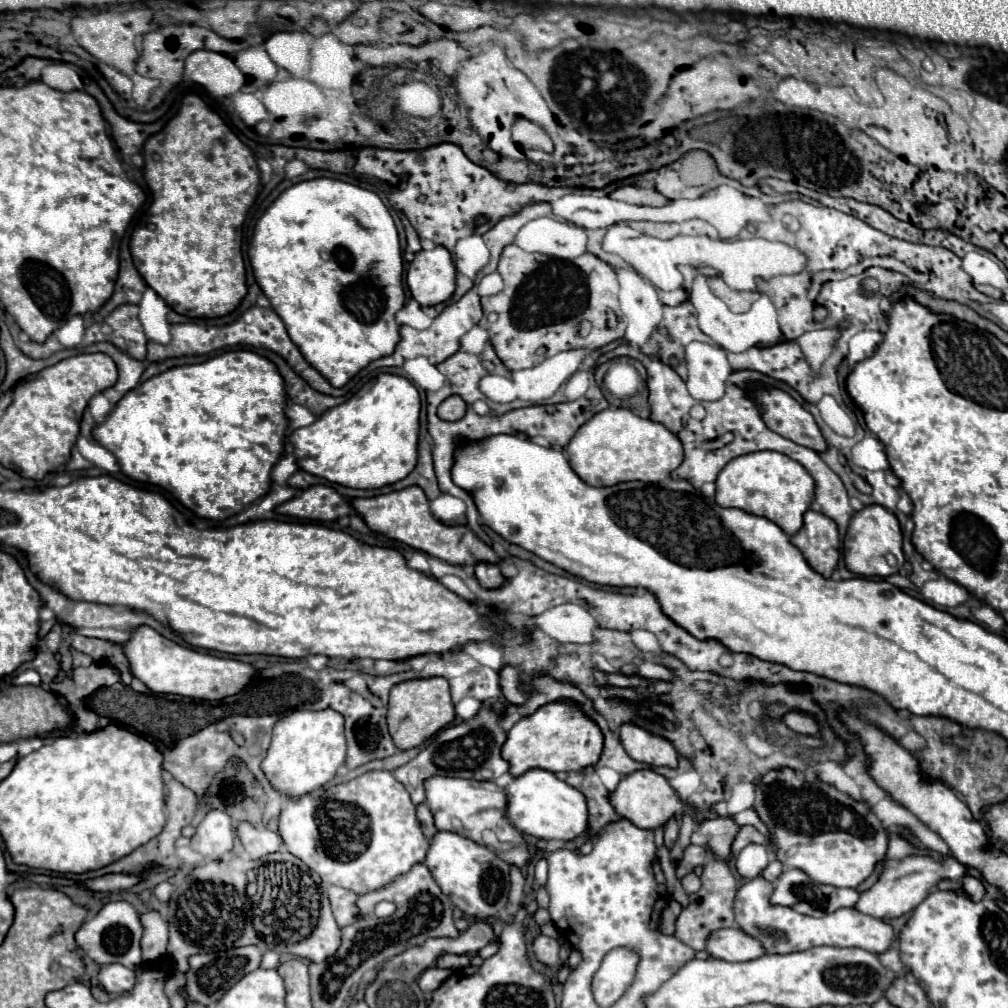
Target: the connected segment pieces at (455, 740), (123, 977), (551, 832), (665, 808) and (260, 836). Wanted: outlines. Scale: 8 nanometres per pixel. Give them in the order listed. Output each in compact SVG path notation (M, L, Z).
M480 708L478 714L460 724L452 724L438 732L438 736L424 748L414 760L396 768L394 778L404 784L414 804L422 804L424 798L424 780L440 774L440 776L458 776L458 778L474 778L474 780L494 780L508 772L510 764L500 756L500 748L506 742L506 732L500 722L504 712L496 712L496 708Z
M106 964L98 972L100 986L110 994L130 992L134 986L134 972L122 964Z
M532 768L524 772L522 776L512 778L504 786L508 794L508 804L506 804L506 816L510 824L520 830L522 834L530 834L536 838L544 840L562 840L570 842L588 828L588 808L586 808L586 798L566 784L564 780L556 778L552 772L542 770L542 768Z
M648 768L622 776L618 788L610 792L610 804L622 818L630 820L638 828L648 828L648 830L656 830L658 826L666 824L668 818L684 812L684 802L678 798L678 794L666 782L666 778Z
M240 822L236 828L236 834L242 842L242 846L246 848L246 852L250 852L252 858L260 858L262 854L268 852L276 852L282 846L282 840L276 832L272 830L260 830L248 822Z

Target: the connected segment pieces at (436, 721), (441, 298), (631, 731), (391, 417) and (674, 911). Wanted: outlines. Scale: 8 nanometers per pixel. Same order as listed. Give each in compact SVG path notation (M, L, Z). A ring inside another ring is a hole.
M438 676L414 678L414 680L394 684L392 690L390 690L390 702L388 702L386 718L388 718L390 736L400 750L420 746L432 734L436 734L444 726L452 724L454 716L456 716L454 714L454 704L452 704L452 698L450 698L450 688L448 688L446 678L438 678ZM412 714L414 714L414 724L412 724Z
M444 246L420 250L408 266L408 288L420 306L446 302L456 290L456 268Z
M624 722L618 734L630 758L644 762L648 766L668 766L668 768L678 766L678 754L670 740L652 734L634 722Z
M378 374L350 400L326 410L310 426L290 434L300 470L350 488L382 488L406 478L418 460L420 394L416 386L396 374Z
M670 900L670 904L664 908L662 920L660 920L660 928L664 934L674 934L674 922L676 922L676 916L680 914L680 910L682 910L682 906L676 900Z

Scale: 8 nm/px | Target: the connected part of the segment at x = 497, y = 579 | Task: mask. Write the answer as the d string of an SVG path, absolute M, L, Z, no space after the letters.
M480 562L476 564L476 578L484 588L500 588L504 582L504 576L496 564Z

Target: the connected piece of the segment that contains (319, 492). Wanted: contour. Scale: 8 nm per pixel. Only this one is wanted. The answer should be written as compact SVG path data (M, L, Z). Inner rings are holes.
M310 486L298 498L278 506L280 514L310 522L332 522L352 514L352 504L330 486Z

